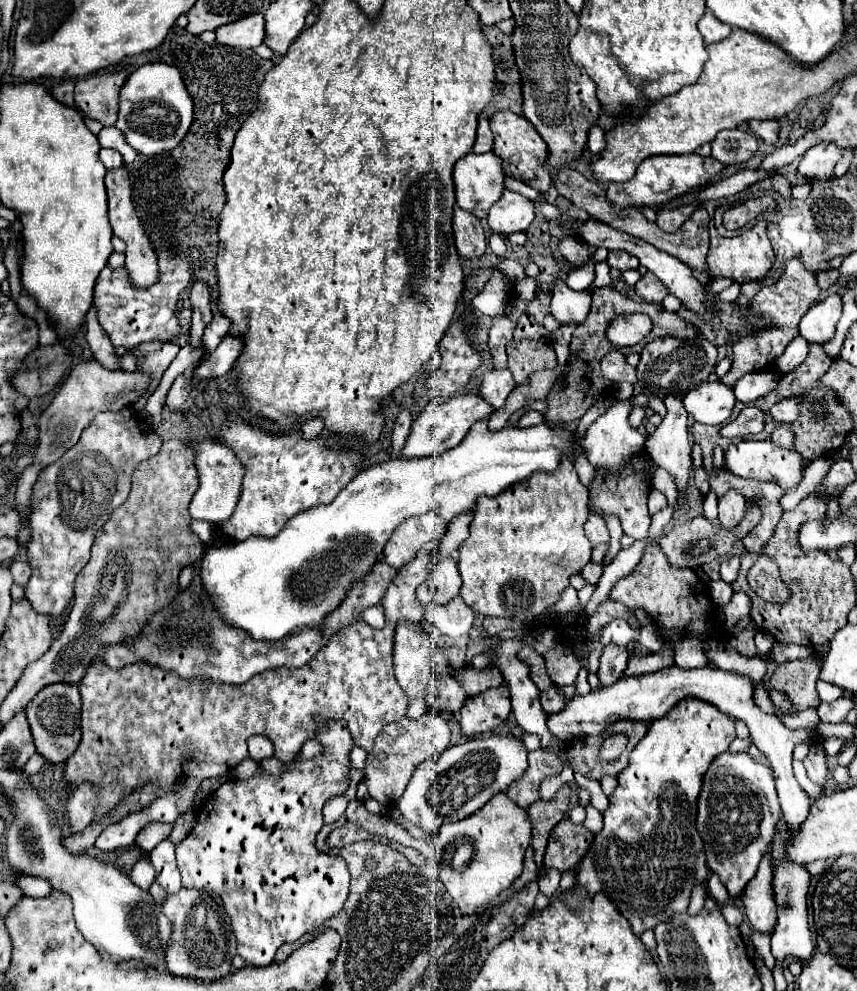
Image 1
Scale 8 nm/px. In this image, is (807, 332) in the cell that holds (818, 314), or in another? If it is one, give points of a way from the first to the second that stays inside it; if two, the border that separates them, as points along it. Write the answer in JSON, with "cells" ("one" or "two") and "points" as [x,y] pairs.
{"cells":"one","points":[[812,323]]}

